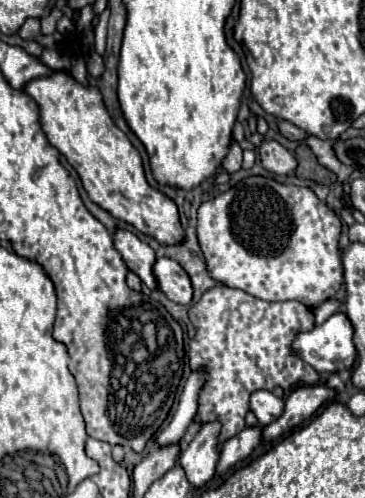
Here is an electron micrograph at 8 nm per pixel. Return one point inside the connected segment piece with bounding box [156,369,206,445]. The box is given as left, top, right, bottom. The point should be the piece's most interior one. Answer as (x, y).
(188, 405)

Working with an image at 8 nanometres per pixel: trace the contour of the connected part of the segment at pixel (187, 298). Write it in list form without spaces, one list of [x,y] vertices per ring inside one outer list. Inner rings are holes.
[[[158,257],[154,267],[154,277],[158,283],[158,289],[174,303],[188,305],[192,301],[192,285],[190,277],[186,277],[186,271],[168,257]]]

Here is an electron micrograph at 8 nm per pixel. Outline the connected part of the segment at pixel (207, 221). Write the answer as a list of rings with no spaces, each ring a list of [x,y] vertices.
[[[248,177],[234,185],[232,191],[202,203],[198,209],[198,241],[212,279],[264,301],[296,299],[310,309],[316,309],[326,299],[334,297],[342,285],[340,233],[340,217],[320,201],[312,189],[278,183],[268,177]]]

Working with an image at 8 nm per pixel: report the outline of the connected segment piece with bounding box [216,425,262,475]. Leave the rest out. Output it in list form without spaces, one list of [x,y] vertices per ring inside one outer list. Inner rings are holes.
[[[244,427],[238,435],[230,437],[220,451],[220,461],[218,461],[218,469],[216,473],[224,473],[228,471],[232,465],[236,465],[238,461],[242,461],[244,457],[248,457],[252,453],[252,449],[260,443],[262,439],[262,427]]]

